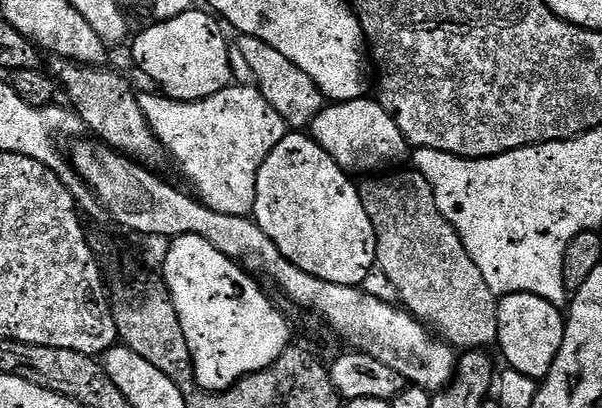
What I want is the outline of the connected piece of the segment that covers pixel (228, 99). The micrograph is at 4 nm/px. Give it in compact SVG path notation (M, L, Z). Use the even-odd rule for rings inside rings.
M234 44L230 47L230 67L234 71L236 84L225 86L220 92L208 96L204 100L195 102L177 102L161 93L138 94L140 108L144 108L144 116L152 128L152 132L162 142L166 149L169 161L178 165L178 170L191 182L193 193L198 201L203 202L212 212L224 212L224 216L240 216L249 218L253 215L256 204L256 176L268 160L272 148L284 140L288 127L284 116L264 100L264 96L254 85L255 76L248 60L240 53L240 48Z

